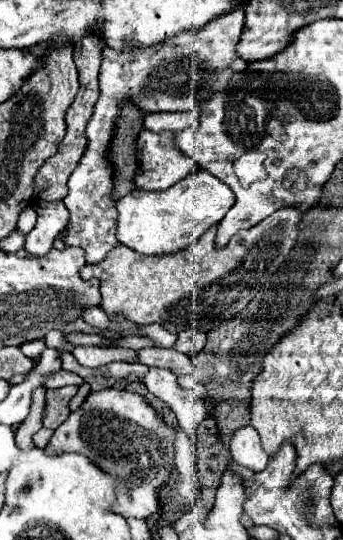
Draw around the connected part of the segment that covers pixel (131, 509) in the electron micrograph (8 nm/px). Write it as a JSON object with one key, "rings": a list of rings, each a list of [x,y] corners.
{"rings":[[[102,389],[90,393],[84,405],[78,411],[72,411],[68,419],[54,431],[46,453],[60,455],[60,453],[80,453],[86,455],[94,465],[102,471],[110,473],[116,485],[116,501],[114,511],[126,519],[148,519],[160,509],[160,491],[168,485],[170,471],[174,469],[174,439],[178,427],[172,427],[156,413],[156,409],[144,401],[144,397],[126,391],[126,389]]]}

